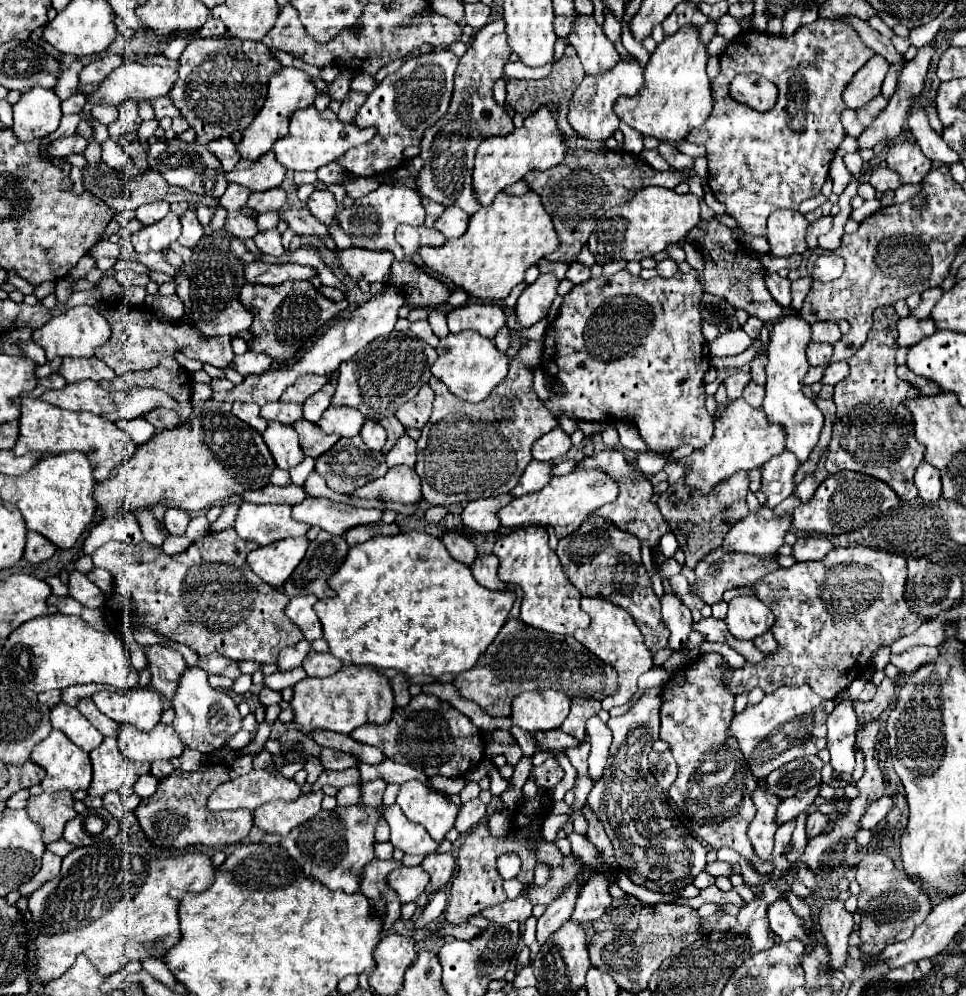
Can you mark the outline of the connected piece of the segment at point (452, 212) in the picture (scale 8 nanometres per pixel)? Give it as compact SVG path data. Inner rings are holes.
M447 207L435 221L435 229L445 235L445 239L459 239L465 235L469 215L459 207Z

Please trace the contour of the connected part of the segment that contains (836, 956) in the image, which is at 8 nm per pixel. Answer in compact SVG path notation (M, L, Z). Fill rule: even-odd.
M829 901L819 913L819 931L823 933L829 949L829 967L841 971L849 959L849 935L853 931L853 915L845 911L843 903Z

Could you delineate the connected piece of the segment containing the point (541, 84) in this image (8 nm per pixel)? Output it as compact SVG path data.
M567 45L565 47L565 53L563 57L555 63L551 75L547 79L541 79L541 81L519 81L519 79L511 79L507 83L507 101L511 107L517 109L517 113L521 113L523 117L527 117L527 105L529 109L539 109L539 107L547 107L551 111L551 115L555 117L557 121L557 129L559 133L563 133L565 141L569 147L583 147L585 141L581 143L575 143L575 137L571 133L571 127L567 125L567 107L569 107L569 101L575 93L575 89L579 87L579 83L583 81L585 73L583 73L583 67L581 67L581 61L577 57L577 51L573 45Z

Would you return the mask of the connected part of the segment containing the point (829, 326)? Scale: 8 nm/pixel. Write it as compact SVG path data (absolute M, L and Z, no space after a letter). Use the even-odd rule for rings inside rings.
M817 321L811 325L811 341L833 345L839 339L841 339L841 331L835 321Z

